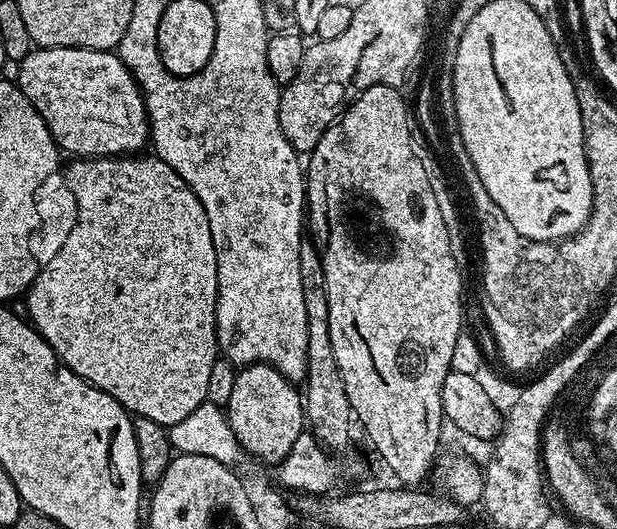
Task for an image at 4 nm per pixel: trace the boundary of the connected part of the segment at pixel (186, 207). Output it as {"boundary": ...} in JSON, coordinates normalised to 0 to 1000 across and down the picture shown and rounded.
{"boundary":[[[196,293],[191,297],[152,297],[123,301],[107,319],[113,361],[123,371],[123,425],[113,437],[112,450],[100,471],[81,497],[75,497],[55,527],[42,556],[45,569],[44,605],[81,648],[81,656],[94,671],[94,679],[120,709],[139,716],[152,732],[172,739],[199,773],[222,788],[235,788],[267,807],[282,800],[295,800],[314,769],[339,756],[337,733],[344,728],[344,703],[353,682],[350,650],[350,552],[353,550],[353,497],[347,474],[347,452],[340,444],[340,422],[334,414],[334,399],[327,384],[321,384],[321,369],[287,331],[266,302],[251,293]]]}

